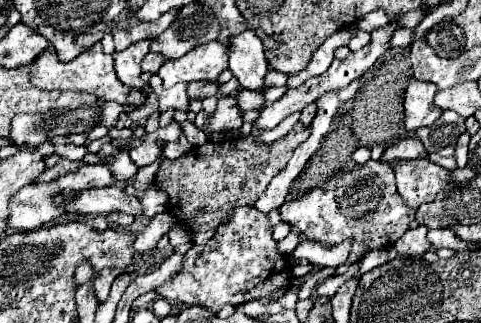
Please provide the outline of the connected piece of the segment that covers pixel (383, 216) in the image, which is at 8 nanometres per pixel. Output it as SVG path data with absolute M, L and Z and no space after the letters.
M347 160L327 182L323 182L309 194L303 194L289 202L285 200L279 212L285 214L283 218L291 222L297 232L303 232L307 240L319 242L323 246L335 246L345 240L353 240L347 262L335 268L337 276L345 274L347 268L359 262L369 250L393 246L415 220L415 210L405 206L397 194L393 168L375 160L369 160L365 164Z

